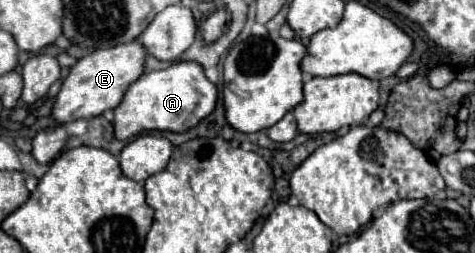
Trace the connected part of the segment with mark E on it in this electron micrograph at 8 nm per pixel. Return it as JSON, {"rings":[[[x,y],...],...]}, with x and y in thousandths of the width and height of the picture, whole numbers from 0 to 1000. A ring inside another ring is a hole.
{"rings":[[[293,166],[251,174],[175,221],[145,277],[145,300],[133,316],[128,356],[112,403],[107,466],[120,490],[141,490],[166,466],[208,458],[221,435],[238,435],[255,403],[263,356],[301,292],[301,253],[305,253],[305,198],[301,182],[293,182]]]}

